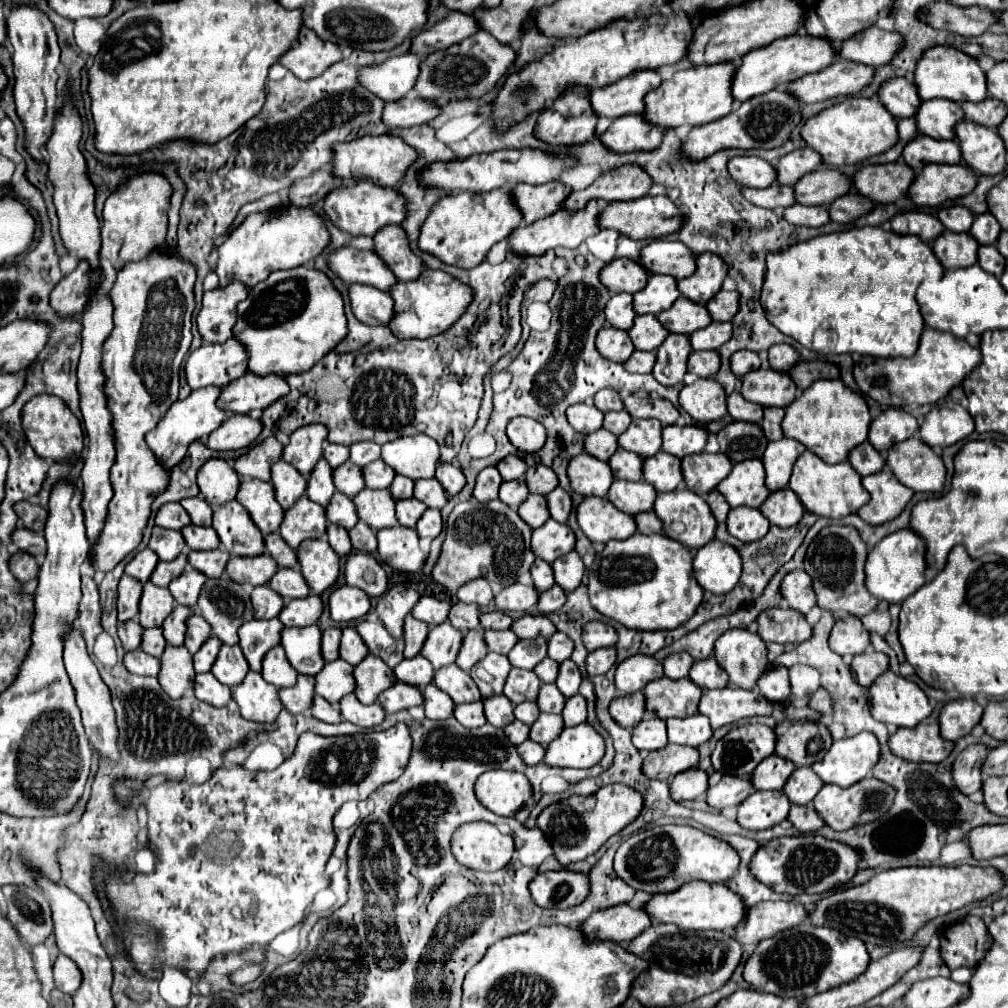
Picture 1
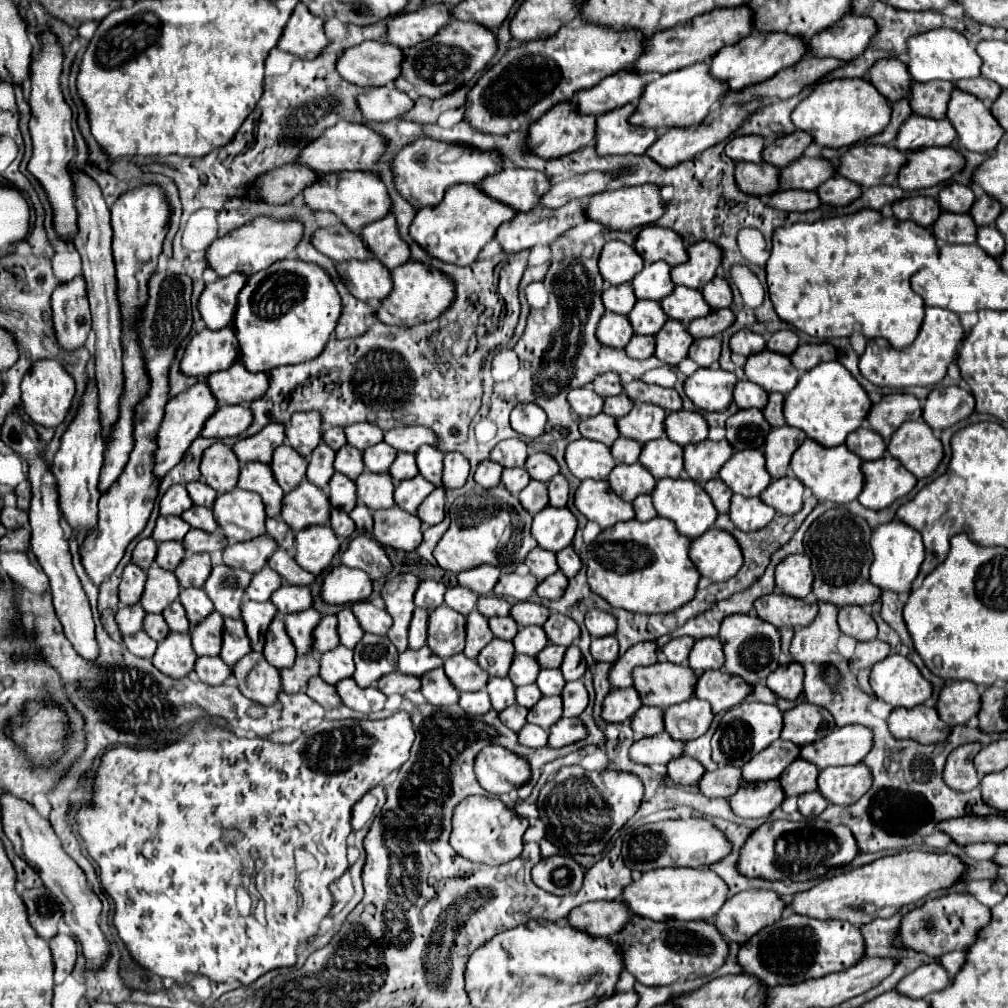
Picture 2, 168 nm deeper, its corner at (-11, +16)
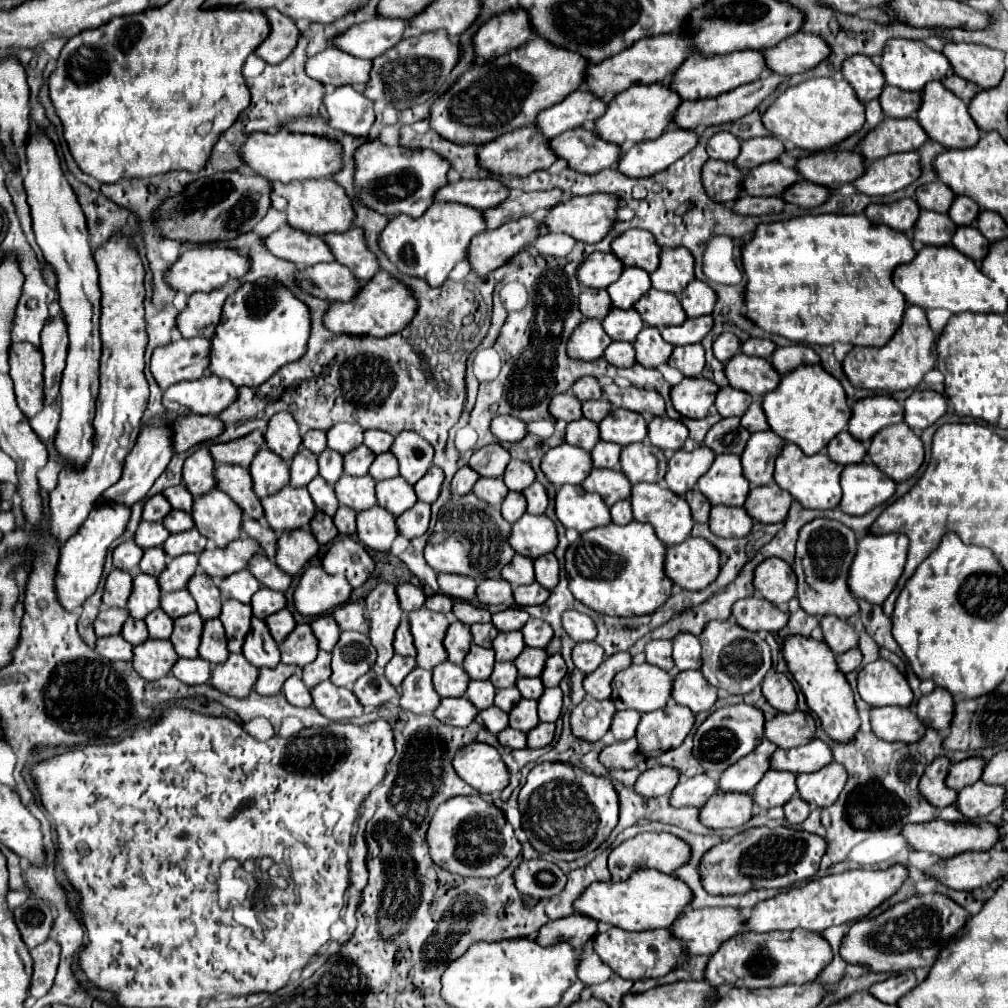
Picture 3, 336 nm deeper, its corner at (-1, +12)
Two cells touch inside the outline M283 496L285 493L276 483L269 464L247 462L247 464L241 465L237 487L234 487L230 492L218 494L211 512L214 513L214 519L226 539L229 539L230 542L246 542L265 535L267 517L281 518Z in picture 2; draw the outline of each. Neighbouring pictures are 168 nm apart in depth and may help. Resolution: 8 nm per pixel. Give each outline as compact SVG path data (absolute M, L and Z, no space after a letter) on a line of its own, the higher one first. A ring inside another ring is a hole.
M253 461L241 465L237 488L258 494L267 517L281 518L282 497L285 493L276 483L269 464Z
M234 487L230 492L218 494L211 512L230 542L246 542L266 533L265 508L255 492Z

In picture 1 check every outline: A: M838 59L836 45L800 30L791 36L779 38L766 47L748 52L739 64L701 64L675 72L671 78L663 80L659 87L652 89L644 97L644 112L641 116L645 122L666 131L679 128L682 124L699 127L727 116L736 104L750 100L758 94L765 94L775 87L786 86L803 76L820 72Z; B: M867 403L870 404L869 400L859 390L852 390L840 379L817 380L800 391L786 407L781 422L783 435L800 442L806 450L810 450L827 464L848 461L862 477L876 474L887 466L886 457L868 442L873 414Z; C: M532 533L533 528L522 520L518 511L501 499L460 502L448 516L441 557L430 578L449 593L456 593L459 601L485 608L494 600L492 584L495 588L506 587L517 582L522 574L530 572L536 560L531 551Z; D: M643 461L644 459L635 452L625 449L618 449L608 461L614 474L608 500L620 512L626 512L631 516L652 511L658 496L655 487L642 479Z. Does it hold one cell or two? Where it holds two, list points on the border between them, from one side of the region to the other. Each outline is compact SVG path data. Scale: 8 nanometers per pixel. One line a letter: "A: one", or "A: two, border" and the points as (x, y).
A: two, border (738, 64), (731, 75), (731, 94), (737, 103)
B: two, border (867, 441), (857, 444), (847, 454), (847, 460)
C: two, border (490, 585), (486, 579), (477, 577), (463, 583), (456, 590), (456, 593)
D: two, border (614, 479), (620, 478), (633, 481), (641, 479)

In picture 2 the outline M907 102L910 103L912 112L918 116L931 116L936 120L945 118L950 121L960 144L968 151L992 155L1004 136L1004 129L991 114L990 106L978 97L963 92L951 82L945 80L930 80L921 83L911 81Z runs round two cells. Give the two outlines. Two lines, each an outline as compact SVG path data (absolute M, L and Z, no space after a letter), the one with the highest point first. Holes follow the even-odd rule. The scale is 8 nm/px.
M930 80L918 83L911 81L907 102L914 114L936 120L946 117L946 110L954 84L945 80Z
M955 86L945 119L950 121L960 144L968 151L992 155L1004 136L1004 129L991 114L990 106Z

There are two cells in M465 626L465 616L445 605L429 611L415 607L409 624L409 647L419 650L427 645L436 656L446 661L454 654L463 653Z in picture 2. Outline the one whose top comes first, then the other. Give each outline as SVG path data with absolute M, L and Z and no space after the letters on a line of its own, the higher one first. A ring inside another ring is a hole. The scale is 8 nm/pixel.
M445 605L429 610L427 646L442 661L454 654L463 653L465 626L465 616Z
M415 607L409 624L409 647L419 650L427 645L429 611L422 607Z

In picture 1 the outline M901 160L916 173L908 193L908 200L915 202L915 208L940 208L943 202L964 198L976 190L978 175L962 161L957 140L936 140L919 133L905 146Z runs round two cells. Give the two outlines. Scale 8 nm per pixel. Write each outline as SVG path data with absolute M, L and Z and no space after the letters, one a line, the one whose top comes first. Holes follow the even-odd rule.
M919 133L905 146L901 160L915 173L921 172L924 164L957 164L962 161L960 143L957 140L936 140Z
M964 161L953 165L937 163L924 164L923 170L916 173L915 180L913 180L913 184L909 188L908 200L909 202L912 200L915 202L913 204L915 208L940 208L943 202L964 198L969 193L973 193L973 190L976 190L977 182L978 175Z

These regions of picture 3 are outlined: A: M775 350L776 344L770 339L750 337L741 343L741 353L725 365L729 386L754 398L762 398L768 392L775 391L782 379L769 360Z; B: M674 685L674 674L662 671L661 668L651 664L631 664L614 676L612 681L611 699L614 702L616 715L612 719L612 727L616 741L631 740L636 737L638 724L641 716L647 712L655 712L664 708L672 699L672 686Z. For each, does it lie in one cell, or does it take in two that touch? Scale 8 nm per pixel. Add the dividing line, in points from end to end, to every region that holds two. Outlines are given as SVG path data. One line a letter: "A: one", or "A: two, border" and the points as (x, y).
A: two, border (741, 353), (755, 355), (768, 359)
B: two, border (618, 710), (630, 708), (642, 715)

